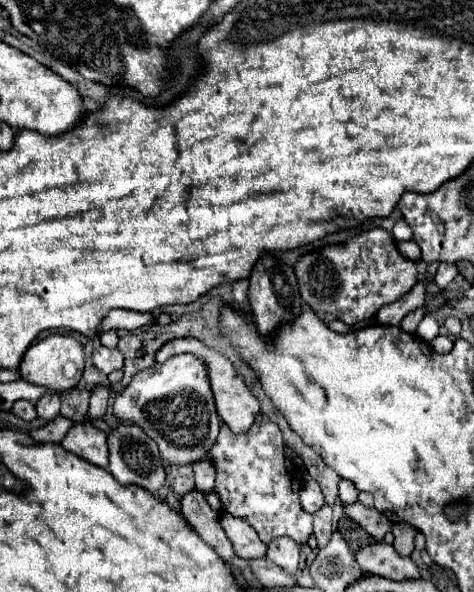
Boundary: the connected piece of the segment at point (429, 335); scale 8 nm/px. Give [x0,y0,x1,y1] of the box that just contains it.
[416,315,438,341]

